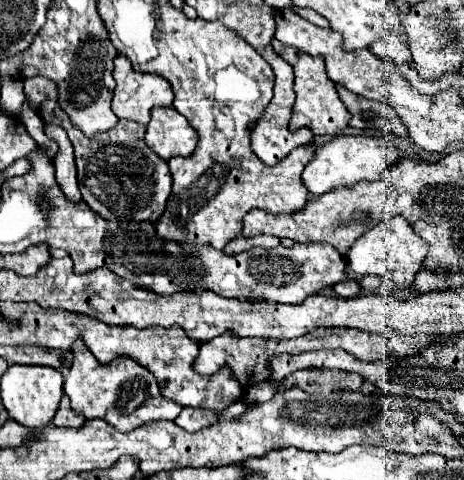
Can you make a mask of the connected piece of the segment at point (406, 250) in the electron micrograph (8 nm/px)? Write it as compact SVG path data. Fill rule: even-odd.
M395 216L387 222L377 224L369 232L365 232L349 250L347 254L347 264L351 266L353 272L363 274L363 276L377 276L383 282L383 292L369 292L364 290L363 295L385 294L393 296L398 300L406 300L415 297L409 292L411 284L415 282L415 276L423 268L423 260L427 256L427 242L417 236L411 228L411 224L403 216Z

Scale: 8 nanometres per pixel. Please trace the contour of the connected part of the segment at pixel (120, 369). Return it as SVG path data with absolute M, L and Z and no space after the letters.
M77 340L75 342L75 362L65 374L63 390L71 400L71 408L77 414L83 414L85 420L101 418L115 426L119 432L131 432L139 428L145 422L151 420L175 420L181 412L181 406L163 398L159 392L159 386L155 384L155 376L147 372L143 366L139 366L131 358L117 358L113 364L105 366L95 360L95 356L89 352L85 354L87 346Z

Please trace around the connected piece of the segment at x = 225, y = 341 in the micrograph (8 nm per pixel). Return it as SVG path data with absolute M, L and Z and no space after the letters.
M217 336L215 340L201 344L199 348L199 356L195 358L195 372L199 374L215 374L219 372L219 368L229 366L233 376L237 376L239 384L243 388L251 386L251 384L259 384L267 380L267 362L271 356L275 356L275 340L265 340L265 338L237 338L237 336Z

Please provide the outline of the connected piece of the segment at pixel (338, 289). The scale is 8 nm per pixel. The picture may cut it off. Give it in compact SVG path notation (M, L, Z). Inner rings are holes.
M343 280L343 282L337 282L337 284L333 286L333 290L335 290L335 294L341 296L341 298L355 298L355 296L359 296L361 286L359 286L355 280Z

